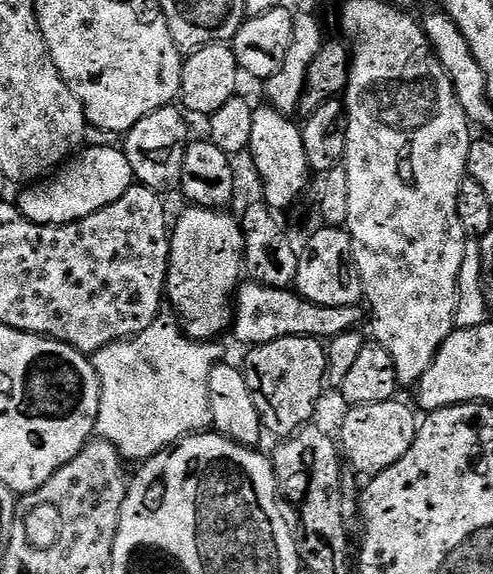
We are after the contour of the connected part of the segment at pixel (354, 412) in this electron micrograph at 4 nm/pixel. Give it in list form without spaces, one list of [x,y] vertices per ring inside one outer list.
[[[394,398],[389,401],[377,401],[377,405],[346,408],[347,416],[339,427],[337,439],[346,460],[348,457],[357,470],[364,471],[364,476],[378,475],[380,471],[397,465],[397,461],[401,461],[405,453],[409,453],[409,445],[413,445],[415,435],[419,431],[419,423],[414,413],[399,402],[398,398]]]

